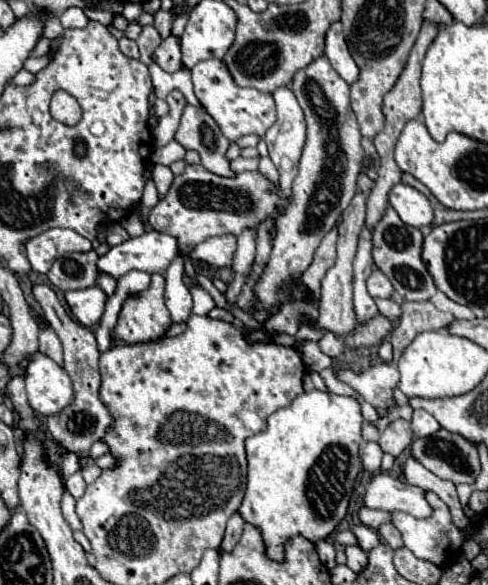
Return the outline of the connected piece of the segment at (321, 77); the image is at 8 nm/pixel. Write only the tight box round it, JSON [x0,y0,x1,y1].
[258,55,364,303]

